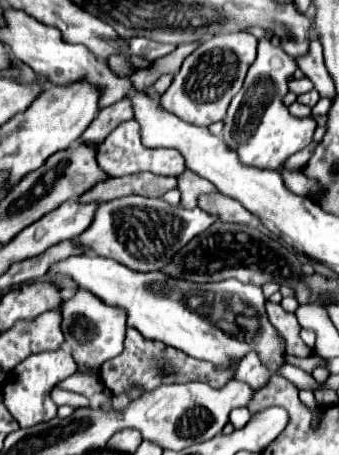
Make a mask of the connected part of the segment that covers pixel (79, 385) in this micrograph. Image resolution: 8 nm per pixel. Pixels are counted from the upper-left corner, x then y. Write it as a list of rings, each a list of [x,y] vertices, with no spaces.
[[[71,375],[71,379],[65,379],[59,385],[69,389],[69,391],[83,393],[89,398],[91,407],[100,407],[103,383],[99,377],[95,377],[95,375]]]

